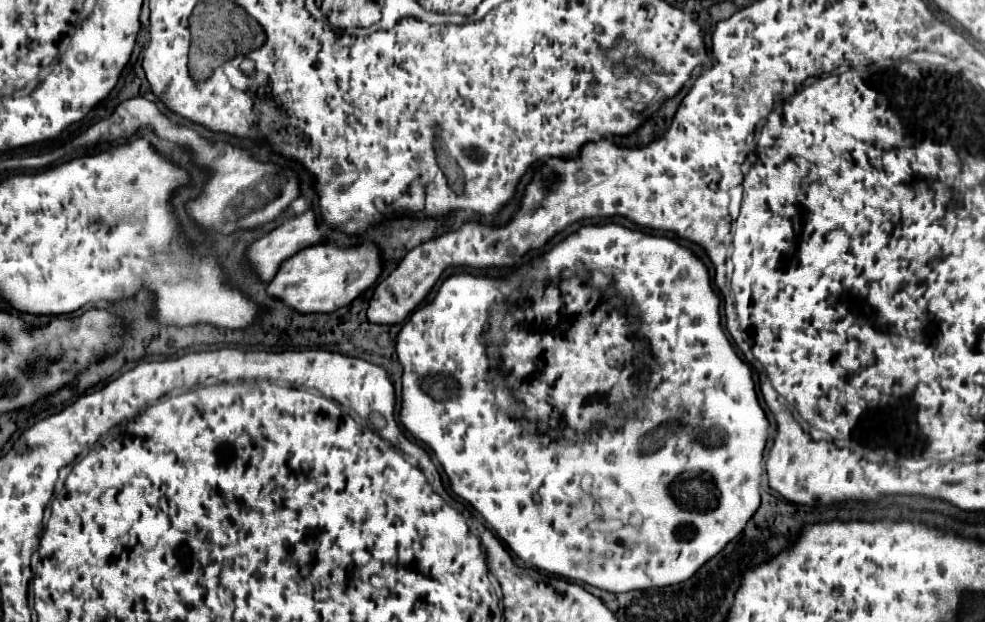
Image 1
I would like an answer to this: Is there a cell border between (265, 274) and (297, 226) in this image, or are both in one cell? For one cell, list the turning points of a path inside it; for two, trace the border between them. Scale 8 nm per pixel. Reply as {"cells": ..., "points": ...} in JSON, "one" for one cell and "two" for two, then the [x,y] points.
{"cells":"one","points":[[274,244],[294,237]]}

